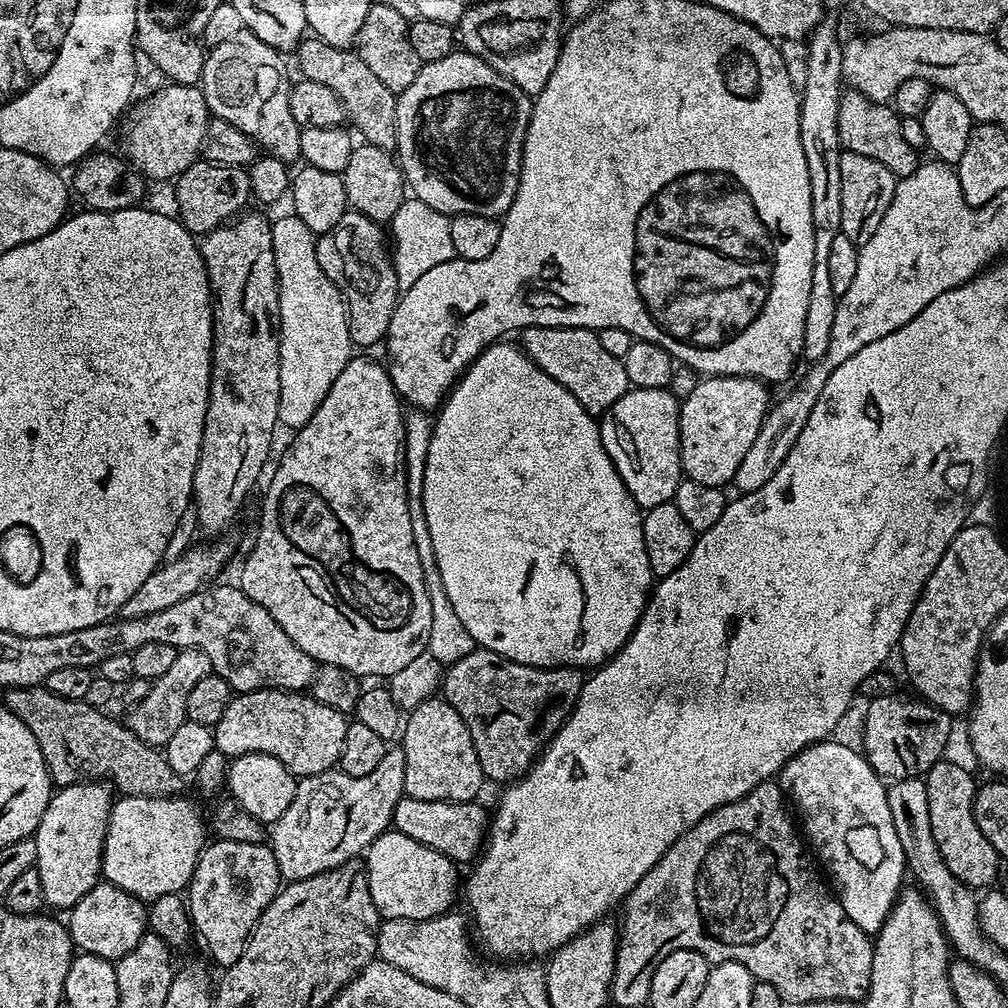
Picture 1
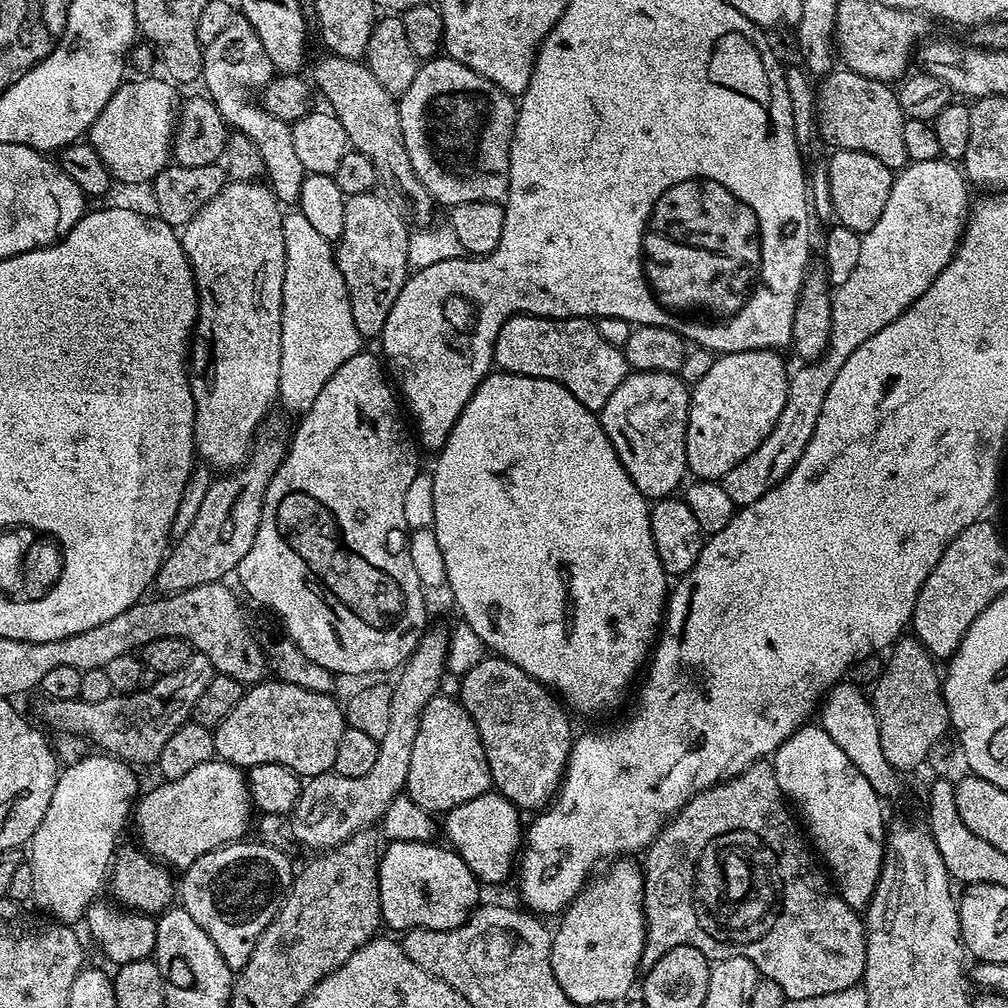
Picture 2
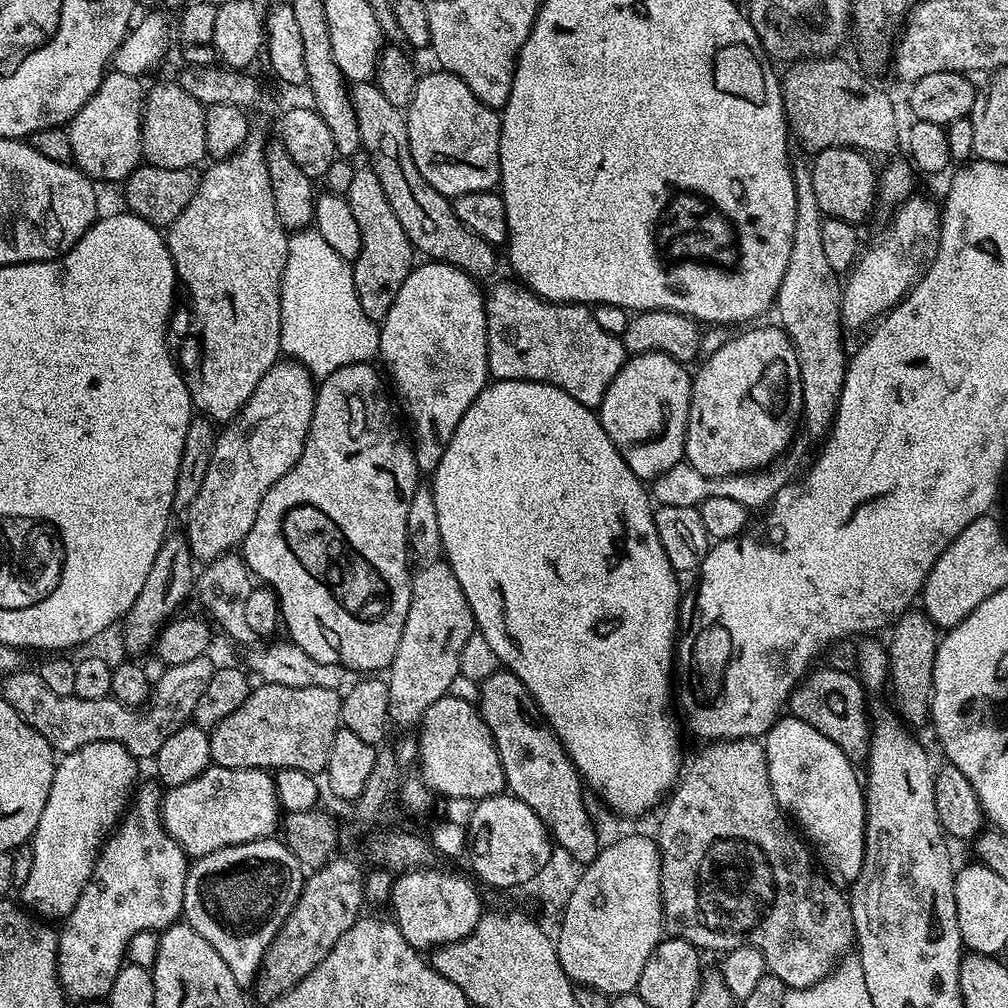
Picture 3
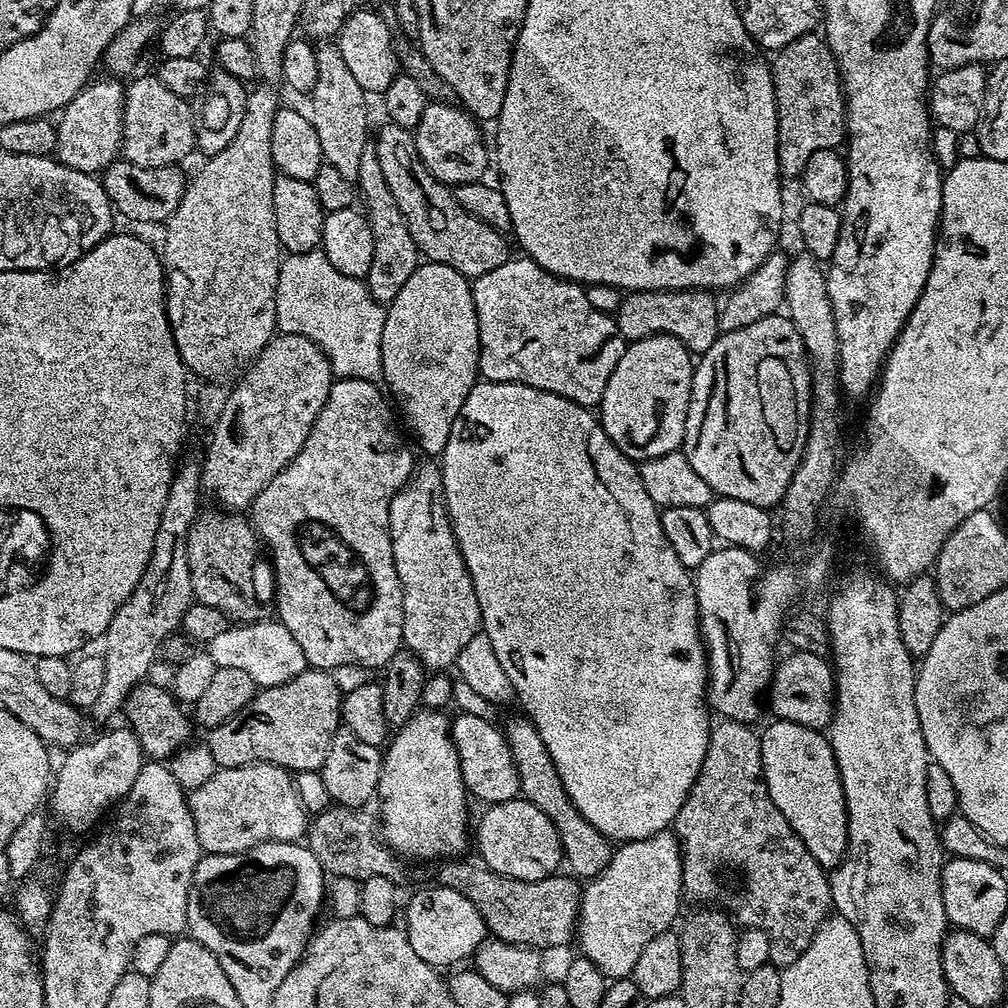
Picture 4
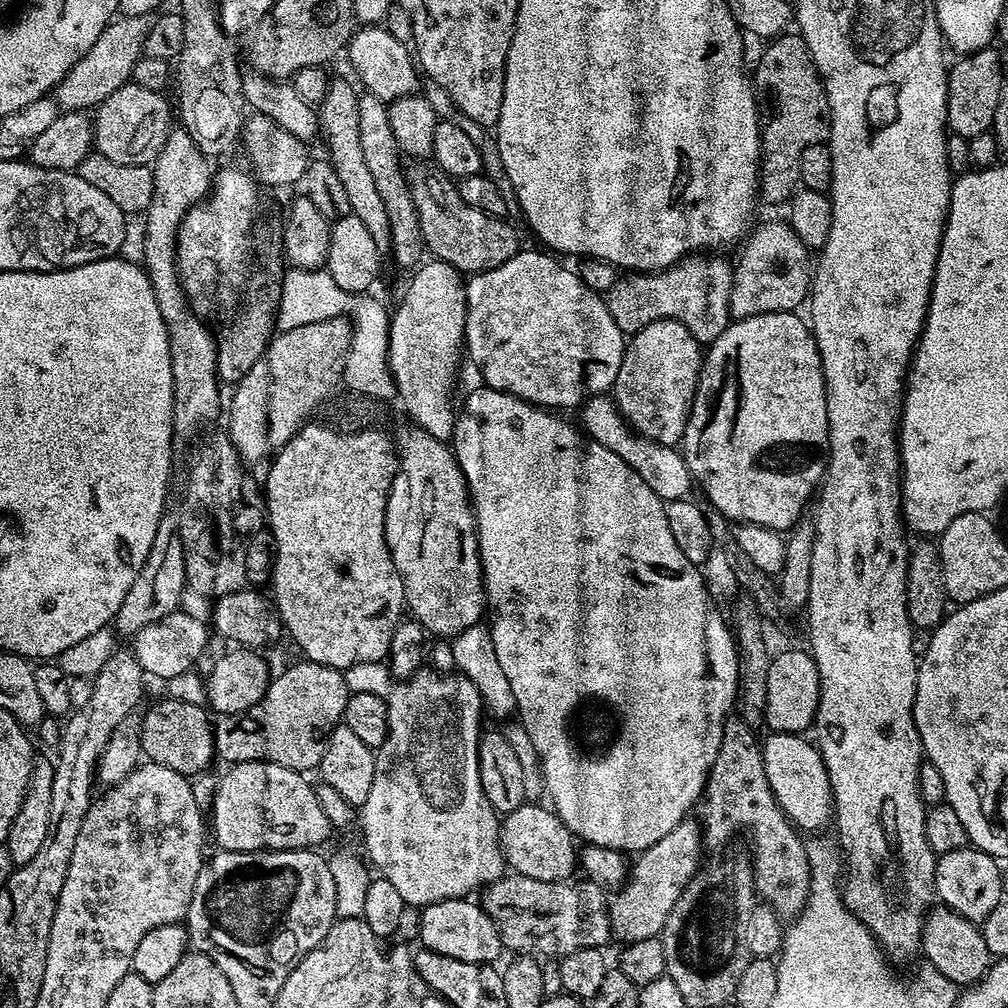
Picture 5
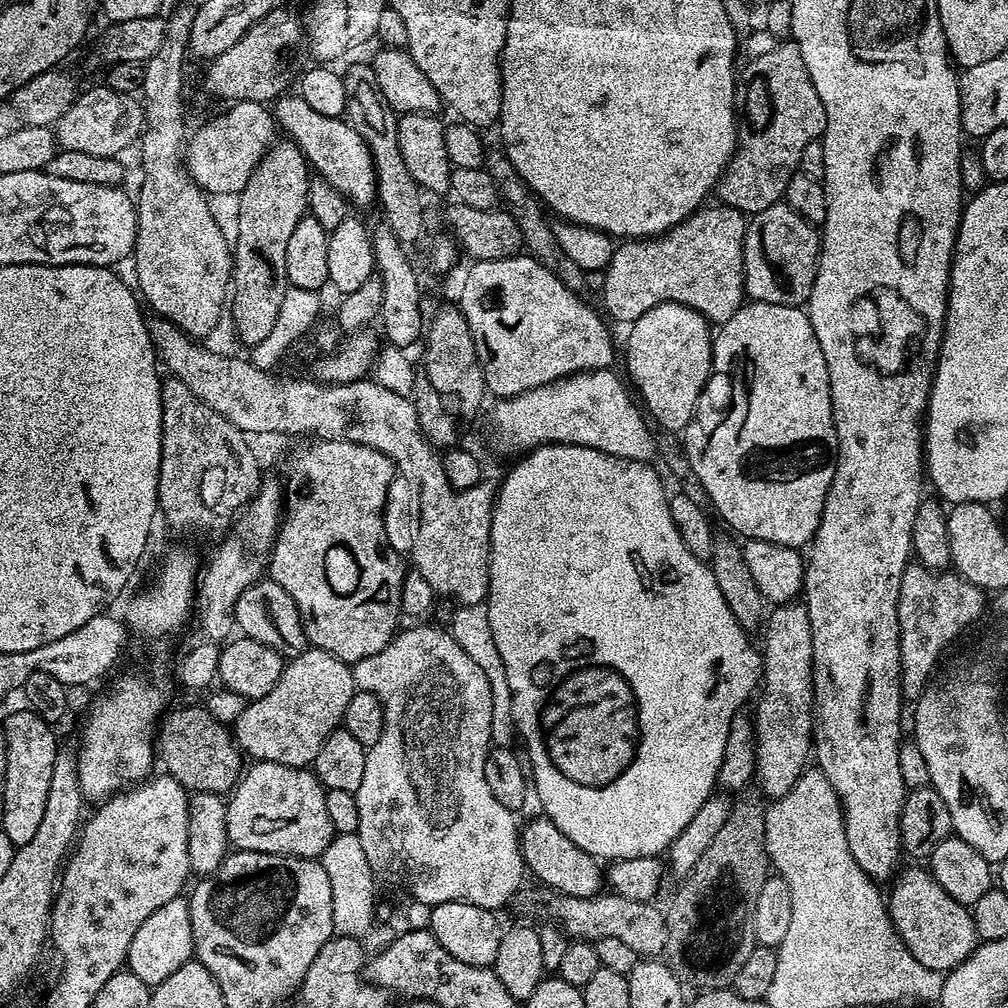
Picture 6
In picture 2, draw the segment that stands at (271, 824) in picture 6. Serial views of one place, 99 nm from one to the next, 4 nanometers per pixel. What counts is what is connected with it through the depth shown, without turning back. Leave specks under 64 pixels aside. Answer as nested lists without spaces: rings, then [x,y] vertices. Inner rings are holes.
[[[213,758],[183,778],[164,780],[157,788],[144,792],[135,801],[134,822],[140,835],[139,847],[169,869],[186,870],[202,854],[243,841],[244,831],[249,831],[254,820],[252,812],[254,805],[245,773],[230,762]]]

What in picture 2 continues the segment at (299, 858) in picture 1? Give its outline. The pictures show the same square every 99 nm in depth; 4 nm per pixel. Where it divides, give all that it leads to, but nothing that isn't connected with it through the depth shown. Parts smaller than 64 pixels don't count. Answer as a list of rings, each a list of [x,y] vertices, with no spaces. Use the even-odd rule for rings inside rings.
[[[434,628],[425,631],[416,649],[399,669],[400,681],[395,681],[390,702],[390,727],[378,742],[380,749],[374,767],[362,774],[362,778],[353,780],[345,780],[330,771],[303,781],[296,807],[290,813],[292,838],[297,845],[305,844],[308,848],[316,848],[314,850],[338,847],[356,831],[371,828],[381,821],[387,807],[405,791],[420,715],[426,710],[426,702],[440,692],[440,682],[446,673],[449,637],[445,629]]]

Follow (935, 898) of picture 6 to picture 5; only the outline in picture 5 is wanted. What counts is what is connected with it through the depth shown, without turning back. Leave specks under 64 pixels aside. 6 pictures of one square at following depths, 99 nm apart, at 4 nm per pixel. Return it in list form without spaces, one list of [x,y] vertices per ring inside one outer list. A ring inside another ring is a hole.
[[[943,906],[929,908],[924,922],[924,929],[920,932],[920,947],[922,949],[922,956],[928,959],[925,961],[931,967],[936,968],[938,974],[946,974],[946,978],[950,978],[950,982],[954,982],[957,986],[978,983],[987,974],[994,960],[994,957],[986,950],[986,942],[982,938],[977,921],[962,918],[962,914],[958,914],[954,910]]]

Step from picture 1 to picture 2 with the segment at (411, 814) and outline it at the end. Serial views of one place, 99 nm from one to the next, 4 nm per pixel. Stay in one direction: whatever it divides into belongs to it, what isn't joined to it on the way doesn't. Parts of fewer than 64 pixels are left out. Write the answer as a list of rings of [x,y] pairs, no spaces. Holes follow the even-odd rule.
[[[490,790],[462,806],[451,808],[446,814],[444,826],[448,831],[447,843],[470,866],[470,870],[481,885],[500,884],[508,875],[513,875],[522,851],[522,824],[520,828],[521,809],[512,804],[499,792]]]

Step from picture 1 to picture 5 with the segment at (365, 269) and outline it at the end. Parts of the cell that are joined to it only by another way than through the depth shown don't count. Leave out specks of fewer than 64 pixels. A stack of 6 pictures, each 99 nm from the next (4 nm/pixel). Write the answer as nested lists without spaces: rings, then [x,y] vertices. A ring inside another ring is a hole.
[[[367,94],[361,95],[359,99],[358,138],[362,141],[362,155],[366,157],[366,166],[374,177],[374,186],[378,186],[378,194],[386,206],[386,215],[390,218],[390,256],[396,259],[398,267],[412,270],[421,263],[420,255],[425,255],[426,249],[422,230],[418,226],[418,210],[414,210],[414,202],[410,198],[406,168],[403,163],[400,165],[402,153],[398,142],[394,142],[394,134],[390,134],[388,104]]]

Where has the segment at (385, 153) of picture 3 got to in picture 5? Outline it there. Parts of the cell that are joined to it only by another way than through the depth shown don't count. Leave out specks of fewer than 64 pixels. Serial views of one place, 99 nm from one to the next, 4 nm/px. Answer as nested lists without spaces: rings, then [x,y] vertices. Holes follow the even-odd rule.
[[[409,163],[406,168],[406,179],[410,198],[414,202],[414,210],[418,210],[418,226],[422,230],[424,247],[429,253],[432,252],[431,255],[435,259],[454,266],[457,273],[475,274],[494,270],[494,266],[502,266],[502,262],[506,262],[510,257],[521,251],[522,244],[516,237],[515,230],[507,224],[509,222],[507,219],[491,216],[482,210],[474,210],[474,206],[466,206],[466,202],[462,202],[462,198],[458,194],[456,184],[443,174],[432,176],[433,169],[431,167],[428,169],[424,164],[427,163]]]

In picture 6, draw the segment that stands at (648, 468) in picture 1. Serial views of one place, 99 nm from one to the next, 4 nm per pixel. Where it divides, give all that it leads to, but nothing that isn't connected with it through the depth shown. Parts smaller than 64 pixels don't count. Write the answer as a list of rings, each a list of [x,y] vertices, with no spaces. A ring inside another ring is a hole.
[[[659,304],[646,310],[646,314],[642,314],[642,318],[633,320],[627,332],[628,372],[632,375],[631,383],[634,388],[634,383],[636,383],[635,391],[638,396],[638,391],[640,391],[639,399],[642,401],[643,407],[648,414],[658,420],[664,430],[677,434],[683,433],[691,422],[692,415],[696,413],[702,390],[706,386],[708,377],[714,371],[712,362],[714,332],[710,327],[710,322],[701,312],[695,312],[692,308],[681,304]]]

